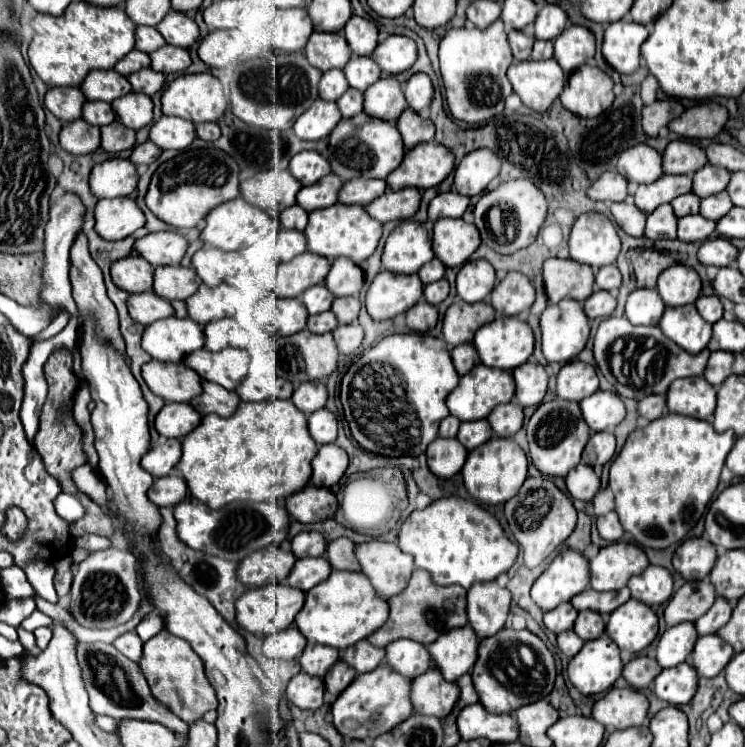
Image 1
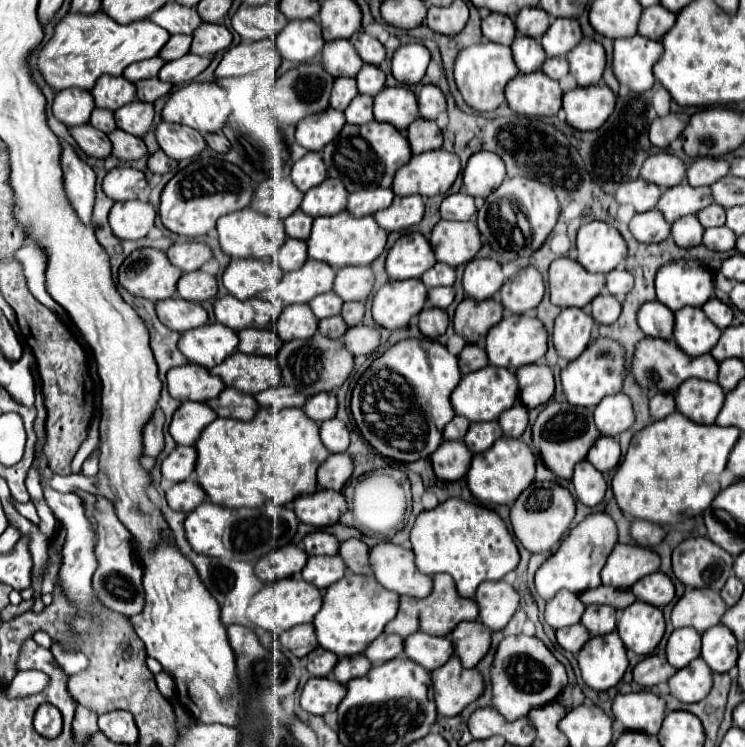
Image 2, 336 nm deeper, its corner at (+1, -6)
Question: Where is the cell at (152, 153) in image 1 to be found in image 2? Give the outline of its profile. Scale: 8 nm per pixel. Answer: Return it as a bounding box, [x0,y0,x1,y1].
[149,149,179,173]

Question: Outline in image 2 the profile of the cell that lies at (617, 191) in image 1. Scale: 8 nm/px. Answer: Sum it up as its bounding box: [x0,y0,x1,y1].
[615,179,661,213]

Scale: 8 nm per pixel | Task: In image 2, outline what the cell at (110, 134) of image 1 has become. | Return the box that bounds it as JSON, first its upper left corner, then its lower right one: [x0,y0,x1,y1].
[109,129,147,161]

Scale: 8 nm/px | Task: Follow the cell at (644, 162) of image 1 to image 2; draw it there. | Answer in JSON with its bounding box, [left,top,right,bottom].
[641,153,687,189]

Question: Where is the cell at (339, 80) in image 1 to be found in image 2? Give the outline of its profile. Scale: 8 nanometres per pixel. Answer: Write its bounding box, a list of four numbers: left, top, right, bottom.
[331,79,359,111]

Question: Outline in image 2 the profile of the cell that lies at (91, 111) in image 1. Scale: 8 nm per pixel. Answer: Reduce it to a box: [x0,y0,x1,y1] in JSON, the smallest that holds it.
[91,109,117,133]

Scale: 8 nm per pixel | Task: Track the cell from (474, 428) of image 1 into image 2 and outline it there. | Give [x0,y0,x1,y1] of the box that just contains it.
[463,421,503,453]

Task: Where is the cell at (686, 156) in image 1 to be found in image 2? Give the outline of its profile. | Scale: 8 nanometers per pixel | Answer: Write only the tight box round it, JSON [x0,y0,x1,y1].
[687,159,729,187]

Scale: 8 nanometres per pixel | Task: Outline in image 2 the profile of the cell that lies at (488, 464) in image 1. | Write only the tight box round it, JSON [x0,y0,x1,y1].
[467,437,535,505]

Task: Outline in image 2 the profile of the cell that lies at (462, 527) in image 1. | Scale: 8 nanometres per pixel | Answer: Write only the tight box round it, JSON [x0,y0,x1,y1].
[411,497,519,597]

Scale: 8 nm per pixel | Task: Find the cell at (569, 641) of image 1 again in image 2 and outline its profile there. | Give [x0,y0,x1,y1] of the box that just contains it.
[557,623,589,653]

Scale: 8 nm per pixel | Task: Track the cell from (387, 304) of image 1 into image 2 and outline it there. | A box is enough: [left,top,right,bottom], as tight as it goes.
[373,279,427,329]

